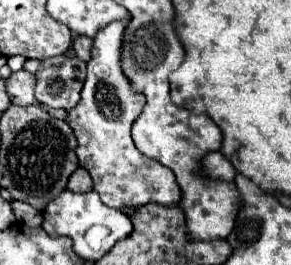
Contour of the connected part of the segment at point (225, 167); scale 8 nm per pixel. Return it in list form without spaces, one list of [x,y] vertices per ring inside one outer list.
[[[210,152],[202,160],[202,172],[208,178],[218,178],[218,180],[232,180],[236,174],[234,166],[220,152]]]

